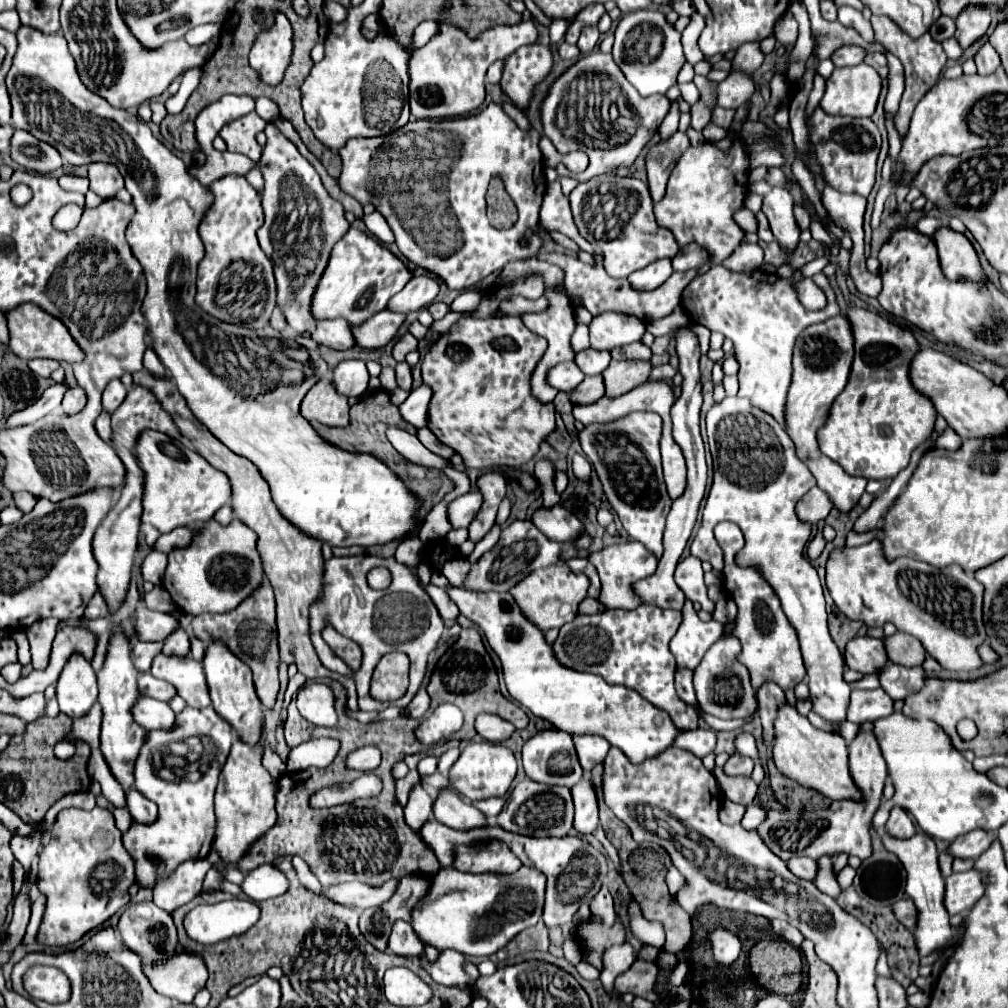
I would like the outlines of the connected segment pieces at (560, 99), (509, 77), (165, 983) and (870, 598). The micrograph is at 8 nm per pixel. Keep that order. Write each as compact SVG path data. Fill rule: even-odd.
M592 51L590 55L584 55L582 59L578 59L574 65L570 65L550 87L546 97L540 103L540 119L544 125L544 135L554 143L554 147L560 153L570 153L570 151L584 151L590 157L590 165L586 171L582 173L572 173L568 171L562 163L556 167L560 177L574 177L578 181L588 181L596 175L608 173L616 167L630 167L634 163L634 159L638 157L638 153L644 149L644 145L650 141L650 137L658 131L662 119L666 117L670 109L670 101L666 95L650 95L650 97L642 97L624 77L624 73L620 71L620 67L614 63L612 55L604 55L600 51ZM588 103L588 107L584 111L578 109L578 105Z
M526 45L506 57L500 85L518 107L526 107L532 87L542 81L552 67L550 49L544 45Z
M178 947L176 957L142 965L144 975L150 979L150 985L170 999L180 1003L192 1003L194 995L204 989L208 981L208 969L200 955L188 953Z
M874 539L860 547L836 549L826 567L826 587L846 617L864 621L868 627L882 627L886 621L894 623L898 631L919 639L926 653L944 669L970 671L982 665L976 647L986 641L982 623L984 587L962 567L936 569L914 559L886 563L878 539Z

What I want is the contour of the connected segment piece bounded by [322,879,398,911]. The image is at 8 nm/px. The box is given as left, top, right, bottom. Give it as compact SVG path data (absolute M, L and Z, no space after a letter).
M396 879L386 881L382 887L368 887L366 883L350 881L350 883L328 887L326 891L322 891L322 895L342 907L352 907L352 909L364 911L366 907L376 907L376 905L384 903L394 893L396 885L398 885Z

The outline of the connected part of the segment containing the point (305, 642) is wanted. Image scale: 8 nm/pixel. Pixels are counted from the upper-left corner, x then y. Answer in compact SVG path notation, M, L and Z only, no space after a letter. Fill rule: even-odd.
M138 373L138 375L134 375L134 383L150 387L150 391L154 391L158 401L162 403L164 411L168 411L172 415L176 427L192 443L192 447L198 453L202 453L202 457L208 459L212 463L212 467L216 467L228 475L230 485L232 485L232 501L230 501L232 511L236 509L234 515L258 535L256 545L258 545L258 553L262 559L262 569L274 587L280 661L286 665L296 663L298 671L302 675L306 675L308 679L330 677L332 673L326 671L326 667L320 663L320 659L314 651L314 645L310 641L310 617L308 617L310 607L318 601L318 597L322 595L322 589L324 589L324 559L322 559L322 549L320 549L322 543L306 537L304 533L294 529L294 525L290 525L286 519L282 519L276 505L272 503L270 487L268 487L266 479L260 475L260 471L256 469L256 465L252 461L248 461L246 457L234 455L234 451L230 451L224 443L214 439L214 435L210 435L210 431L206 431L206 427L202 427L202 423L198 423L198 419L194 419L194 415L190 415L186 401L182 399L182 395L178 395L178 389L174 387L172 381L156 379L148 373Z

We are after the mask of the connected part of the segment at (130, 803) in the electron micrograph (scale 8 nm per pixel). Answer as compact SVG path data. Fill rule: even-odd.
M134 787L126 789L126 807L132 813L134 821L138 821L138 823L154 823L154 817L158 815L156 803L152 803L144 795L140 795L140 791Z

